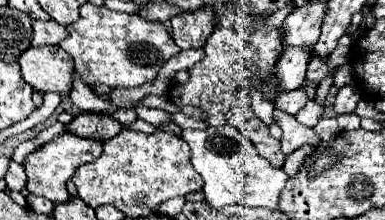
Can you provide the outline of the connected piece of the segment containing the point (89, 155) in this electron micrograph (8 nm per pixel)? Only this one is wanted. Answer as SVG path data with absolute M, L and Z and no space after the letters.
M62 133L62 135L54 137L52 141L48 141L42 149L38 149L26 157L26 163L24 163L26 177L28 177L26 189L32 195L42 195L42 197L50 199L52 203L66 203L66 201L70 201L66 181L74 175L76 167L80 167L82 163L94 161L100 155L102 155L102 141L78 137L72 133Z

